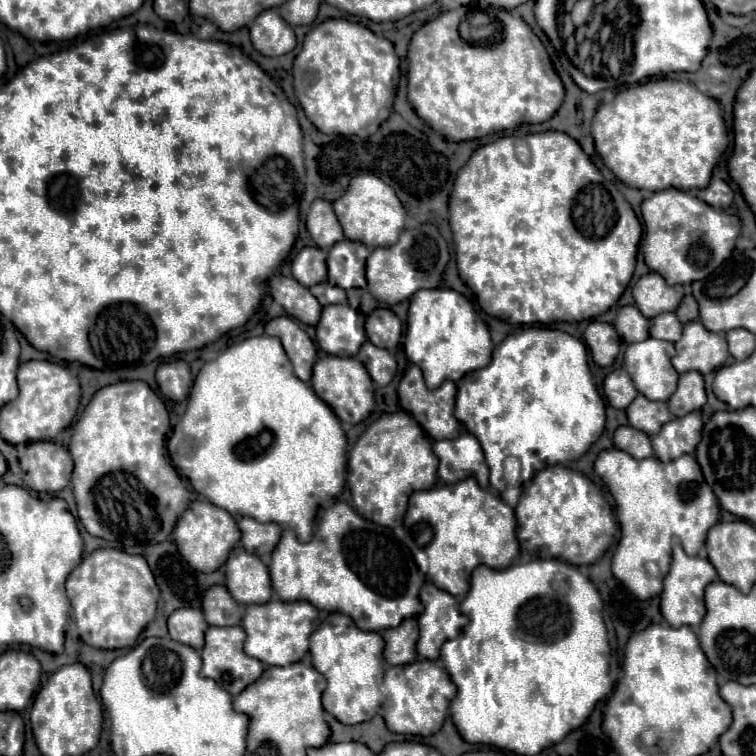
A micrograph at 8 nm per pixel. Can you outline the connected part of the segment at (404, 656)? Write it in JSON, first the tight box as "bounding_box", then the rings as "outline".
{"bounding_box":[383,618,417,666],"outline":[[[409,618],[403,620],[397,628],[387,628],[383,630],[383,640],[385,640],[385,660],[393,666],[397,664],[411,664],[417,658],[415,644],[417,644],[417,620]]]}

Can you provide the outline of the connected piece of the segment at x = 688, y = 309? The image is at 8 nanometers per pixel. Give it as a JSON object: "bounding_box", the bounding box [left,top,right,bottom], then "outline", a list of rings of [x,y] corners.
{"bounding_box":[675,294,699,324],"outline":[[[691,294],[683,296],[683,300],[681,300],[679,308],[675,310],[675,314],[677,314],[677,318],[679,318],[683,324],[687,324],[687,322],[691,322],[691,320],[697,320],[697,318],[699,318],[697,300],[695,300]]]}

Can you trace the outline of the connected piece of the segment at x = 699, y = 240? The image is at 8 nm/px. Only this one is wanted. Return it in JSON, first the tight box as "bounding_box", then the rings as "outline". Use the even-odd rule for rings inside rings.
{"bounding_box":[641,188,741,284],"outline":[[[667,188],[641,202],[643,256],[653,272],[661,272],[669,284],[691,284],[713,274],[733,252],[741,232],[741,220],[713,210],[689,192]]]}

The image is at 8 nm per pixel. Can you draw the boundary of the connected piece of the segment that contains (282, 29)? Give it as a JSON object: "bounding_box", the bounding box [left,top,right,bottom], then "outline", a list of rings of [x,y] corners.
{"bounding_box":[251,10,295,56],"outline":[[[277,10],[261,12],[251,26],[251,42],[263,56],[281,56],[295,48],[295,34]]]}

